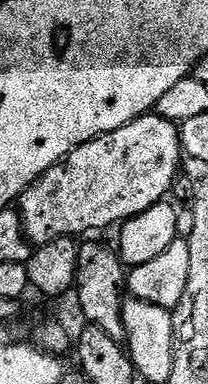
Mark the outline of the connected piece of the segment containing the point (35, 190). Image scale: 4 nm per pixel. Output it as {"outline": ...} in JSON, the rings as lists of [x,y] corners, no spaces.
{"outline":[[[155,113],[140,115],[135,121],[111,133],[87,141],[87,145],[79,145],[79,149],[75,149],[62,162],[47,169],[47,173],[38,177],[21,195],[19,210],[25,238],[30,244],[40,245],[64,235],[81,237],[84,231],[101,231],[112,223],[124,223],[125,220],[151,209],[168,196],[165,194],[172,189],[173,182],[177,179],[181,159],[183,160],[183,152],[178,124]]]}

